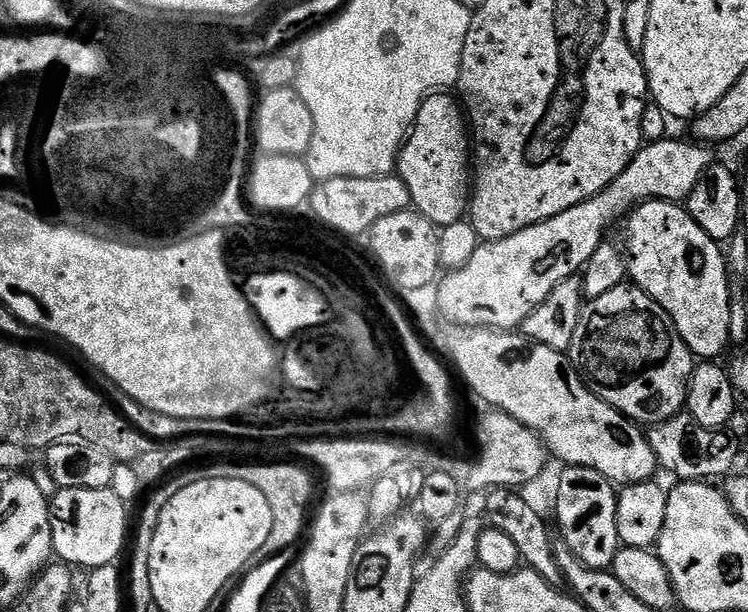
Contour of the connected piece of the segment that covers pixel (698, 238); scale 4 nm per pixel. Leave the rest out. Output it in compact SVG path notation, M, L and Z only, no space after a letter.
M647 200L626 216L626 272L631 283L658 302L672 319L693 357L712 362L730 348L732 288L726 252L694 222L687 207L670 200Z

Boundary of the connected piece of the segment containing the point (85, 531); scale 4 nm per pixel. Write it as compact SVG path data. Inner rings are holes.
M61 488L56 497L50 500L50 534L53 553L63 563L77 569L91 570L98 566L116 564L120 551L124 548L124 539L129 539L129 509L114 494L111 488Z

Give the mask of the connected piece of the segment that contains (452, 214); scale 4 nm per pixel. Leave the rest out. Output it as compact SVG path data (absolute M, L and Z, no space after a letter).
M440 90L424 99L416 115L416 123L408 133L398 157L398 175L402 182L406 182L406 190L410 190L412 208L437 226L465 219L470 208L470 189L474 183L474 172L470 167L470 128L466 123L466 113L457 97L448 95L452 94Z

